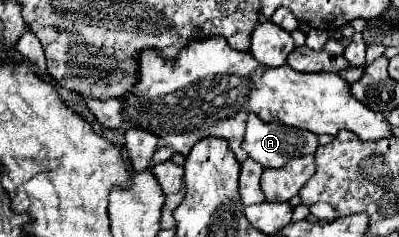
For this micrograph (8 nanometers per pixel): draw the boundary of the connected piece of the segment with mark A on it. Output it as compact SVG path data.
M250 113L248 121L246 121L246 135L244 135L244 141L242 141L242 149L248 153L250 159L258 161L262 167L278 169L278 167L286 165L292 157L316 153L318 137L310 131L288 127L288 125L282 125L282 123L276 123L276 121L274 123L264 123L254 113Z

